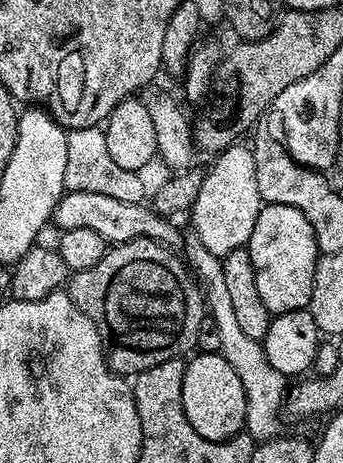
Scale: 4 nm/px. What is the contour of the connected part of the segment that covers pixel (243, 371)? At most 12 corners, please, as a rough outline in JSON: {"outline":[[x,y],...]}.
{"outline":[[193,232],[186,265],[245,388],[246,433],[274,439],[288,375],[240,328],[222,257]]}

